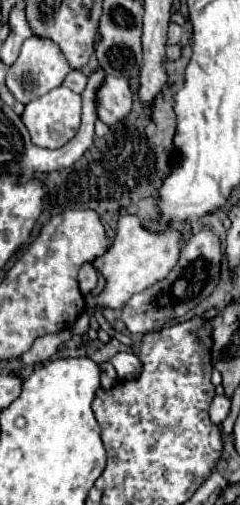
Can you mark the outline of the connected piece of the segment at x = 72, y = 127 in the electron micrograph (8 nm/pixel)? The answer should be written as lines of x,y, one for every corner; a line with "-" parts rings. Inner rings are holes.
58,86
58,88
50,90
48,94
28,102
24,112
22,112
22,122
26,124
26,128
28,128
30,136
32,136
32,142
36,146
60,148
68,140
72,140
74,134
78,132
80,114
82,114
82,98
76,92
72,92
72,90
64,88
64,86

